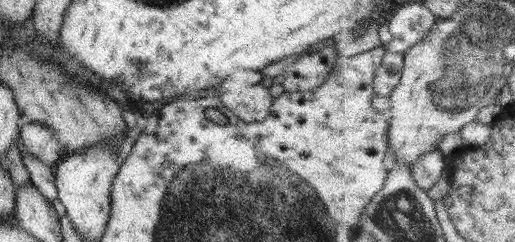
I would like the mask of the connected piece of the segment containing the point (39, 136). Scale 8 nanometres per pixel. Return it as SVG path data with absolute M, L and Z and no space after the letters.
M30 122L20 128L20 136L25 148L41 162L54 166L63 158L58 136L48 126Z

